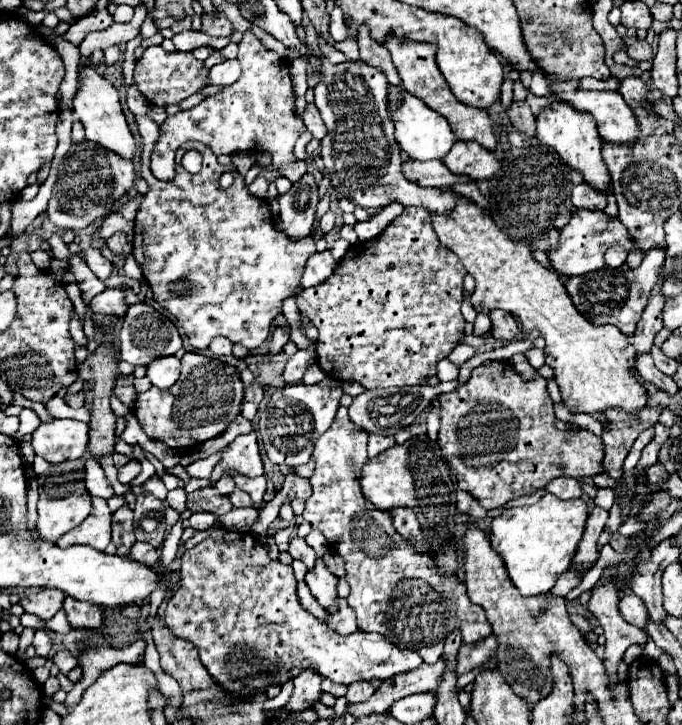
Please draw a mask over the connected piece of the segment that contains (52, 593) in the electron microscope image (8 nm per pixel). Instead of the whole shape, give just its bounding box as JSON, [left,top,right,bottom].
[19,589,65,619]

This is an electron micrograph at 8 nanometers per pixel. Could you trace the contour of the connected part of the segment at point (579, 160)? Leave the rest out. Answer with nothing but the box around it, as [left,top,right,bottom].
[537,103,611,193]

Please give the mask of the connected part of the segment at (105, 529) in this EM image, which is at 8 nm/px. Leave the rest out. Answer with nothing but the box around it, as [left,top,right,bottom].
[59,497,111,551]

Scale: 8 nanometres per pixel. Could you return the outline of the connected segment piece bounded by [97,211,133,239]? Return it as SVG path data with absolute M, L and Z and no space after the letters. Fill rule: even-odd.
M113 211L111 215L107 215L107 217L101 221L101 225L97 227L97 231L99 231L99 235L101 235L103 239L111 237L111 235L117 233L117 231L129 233L129 231L133 231L133 221L127 221L127 219L121 215L121 211Z

